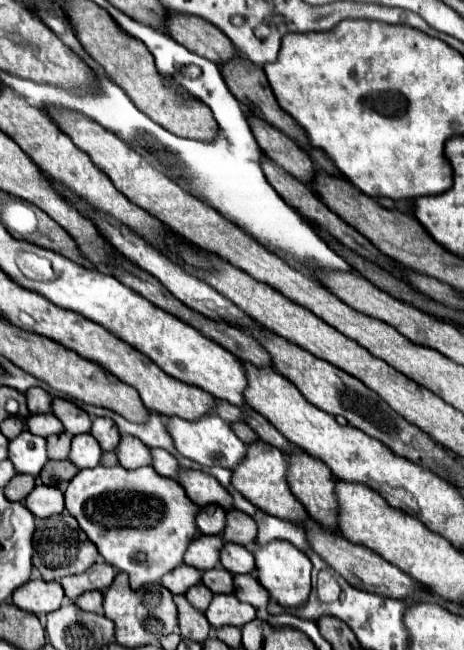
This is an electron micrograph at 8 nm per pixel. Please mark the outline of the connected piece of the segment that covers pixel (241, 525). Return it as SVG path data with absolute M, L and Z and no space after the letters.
M230 509L226 513L226 529L222 539L228 543L250 545L256 541L256 523L250 519L250 515L244 515L238 509Z

